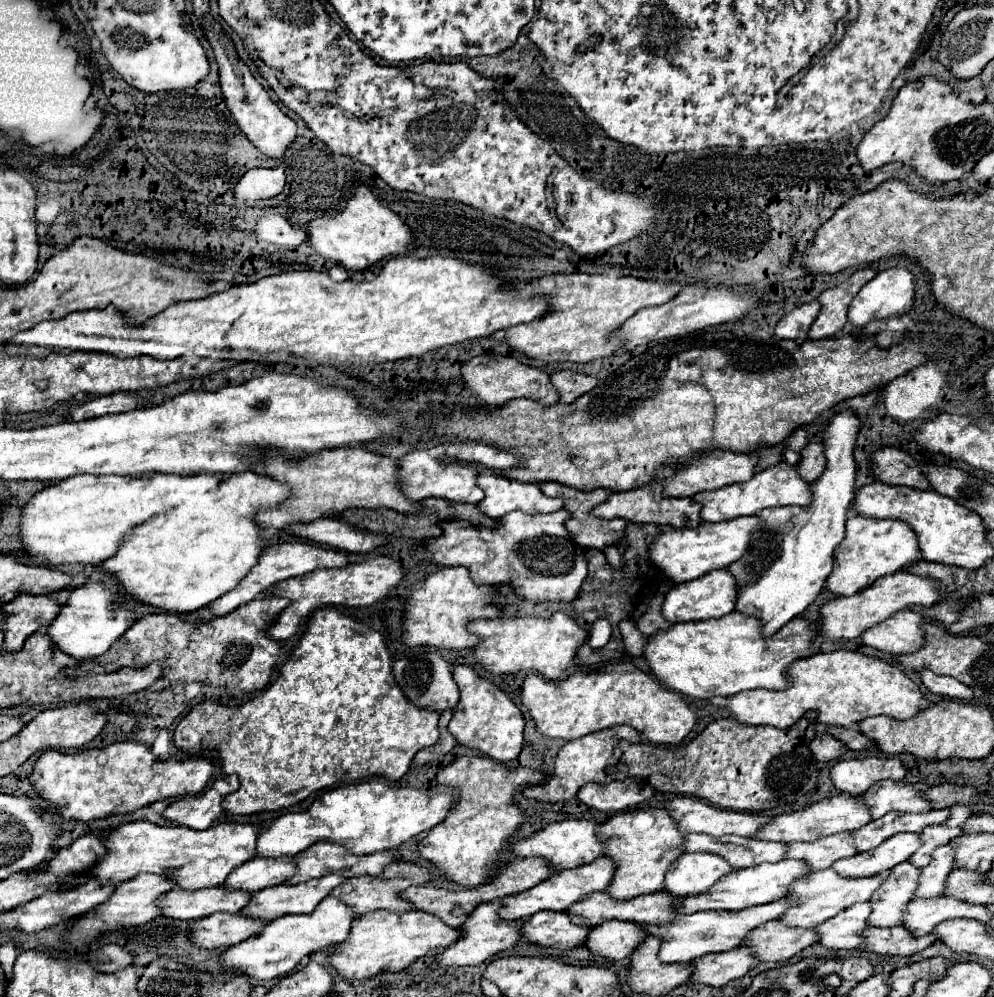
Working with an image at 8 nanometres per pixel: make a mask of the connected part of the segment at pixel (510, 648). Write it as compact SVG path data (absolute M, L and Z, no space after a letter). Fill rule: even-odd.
M554 612L550 618L478 618L468 624L468 630L482 636L482 642L474 648L474 656L486 670L494 674L536 670L548 680L558 680L570 666L576 664L576 650L588 638L586 630L564 612Z

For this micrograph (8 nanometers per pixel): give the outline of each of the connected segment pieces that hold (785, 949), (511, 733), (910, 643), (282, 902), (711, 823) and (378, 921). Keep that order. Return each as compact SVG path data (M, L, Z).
M772 920L764 924L764 928L756 928L746 946L756 952L756 958L762 962L782 962L796 956L800 950L812 946L820 940L820 934L814 928L796 928L786 926L780 920Z
M466 664L456 666L454 680L460 688L460 702L452 712L448 732L456 738L456 742L480 750L498 762L510 762L518 758L522 750L522 730L524 730L524 716L520 708L494 682L478 676L472 666Z
M900 610L896 616L884 620L884 624L876 624L876 628L868 628L862 634L864 644L882 650L890 656L902 656L920 650L926 644L926 634L922 630L924 616L912 610Z
M328 874L320 880L310 880L304 884L282 884L264 888L256 892L256 896L252 896L252 904L248 904L242 914L260 918L264 922L280 918L284 914L310 914L312 908L316 908L316 904L342 882L342 874Z
M678 796L666 802L666 808L670 808L676 816L676 822L684 828L684 834L704 832L710 836L738 834L754 838L762 826L772 822L772 816L724 810L692 796Z
M374 910L358 916L352 922L348 940L336 946L330 964L338 970L340 976L344 976L344 980L366 980L378 972L404 970L418 958L424 958L430 950L454 944L460 936L462 932L458 928L450 928L440 918L422 910L410 910L404 914Z

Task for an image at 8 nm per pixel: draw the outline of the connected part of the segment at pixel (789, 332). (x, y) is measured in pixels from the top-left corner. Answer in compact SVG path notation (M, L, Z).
M808 302L802 304L798 308L794 308L790 314L786 314L778 324L776 324L776 336L778 338L786 338L786 340L794 340L794 342L804 342L808 338L808 328L814 322L814 318L820 312L820 302Z

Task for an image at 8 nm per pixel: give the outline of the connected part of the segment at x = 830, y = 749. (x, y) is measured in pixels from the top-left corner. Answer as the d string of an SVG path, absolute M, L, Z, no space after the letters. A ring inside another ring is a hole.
M818 732L816 738L810 744L812 754L816 756L816 760L820 762L828 762L828 760L838 760L848 752L848 746L840 740L836 740L832 734L828 732Z

